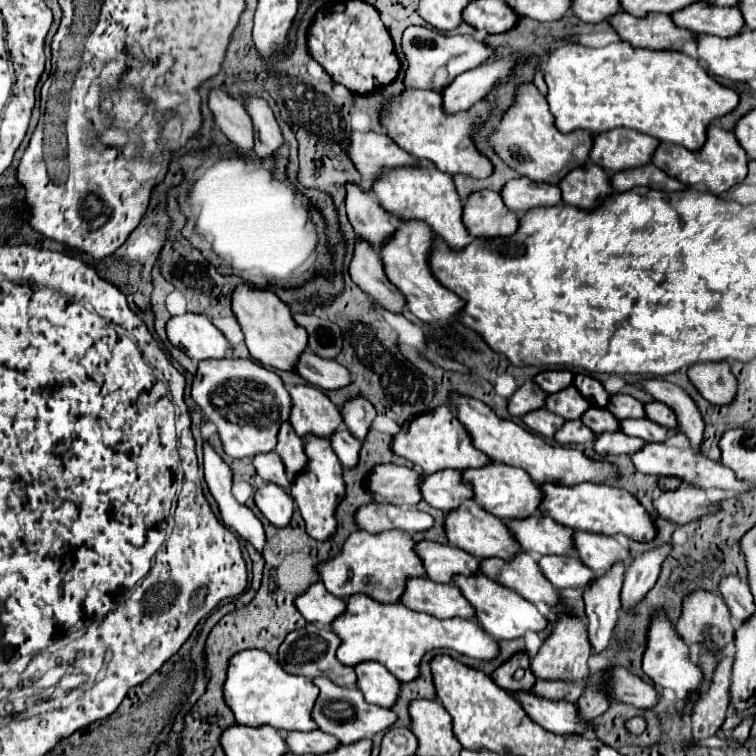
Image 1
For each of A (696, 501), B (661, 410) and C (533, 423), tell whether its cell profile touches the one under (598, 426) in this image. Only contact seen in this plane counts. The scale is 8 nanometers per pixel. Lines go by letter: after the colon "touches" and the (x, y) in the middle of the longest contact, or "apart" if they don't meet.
A: apart
B: apart
C: apart

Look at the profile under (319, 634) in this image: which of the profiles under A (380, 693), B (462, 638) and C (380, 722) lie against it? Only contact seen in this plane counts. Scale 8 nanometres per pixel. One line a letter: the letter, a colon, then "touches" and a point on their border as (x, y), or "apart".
A: touches (355, 675)
B: touches (337, 648)
C: touches (332, 681)

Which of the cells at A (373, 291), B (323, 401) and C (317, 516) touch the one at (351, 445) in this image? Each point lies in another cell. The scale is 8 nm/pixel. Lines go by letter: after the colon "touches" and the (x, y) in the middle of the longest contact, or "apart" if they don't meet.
A: apart
B: touches (335, 430)
C: touches (334, 453)

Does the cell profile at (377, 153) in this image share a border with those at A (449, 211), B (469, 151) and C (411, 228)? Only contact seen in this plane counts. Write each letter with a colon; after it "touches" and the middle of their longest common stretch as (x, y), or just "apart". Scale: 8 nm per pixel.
A: touches (394, 166)
B: touches (397, 144)
C: apart

